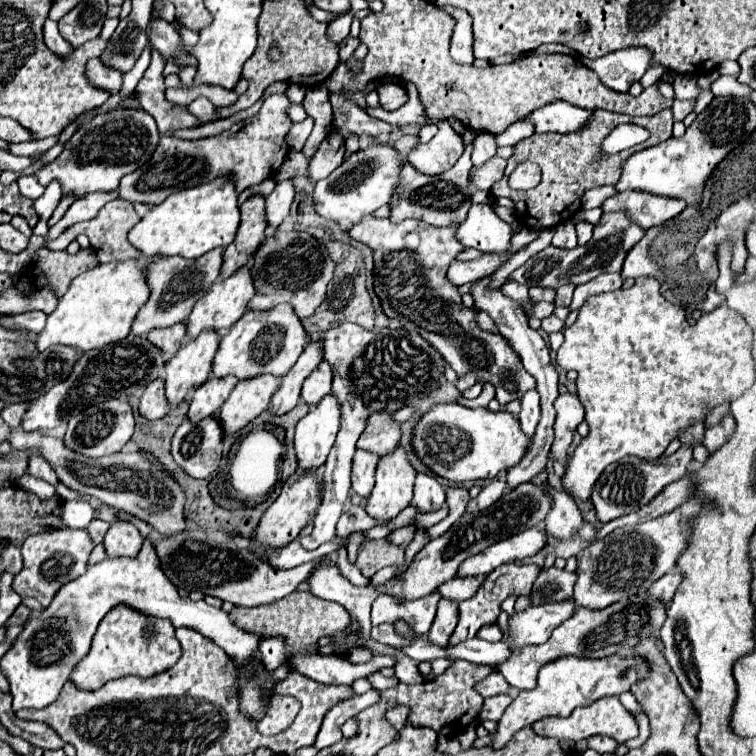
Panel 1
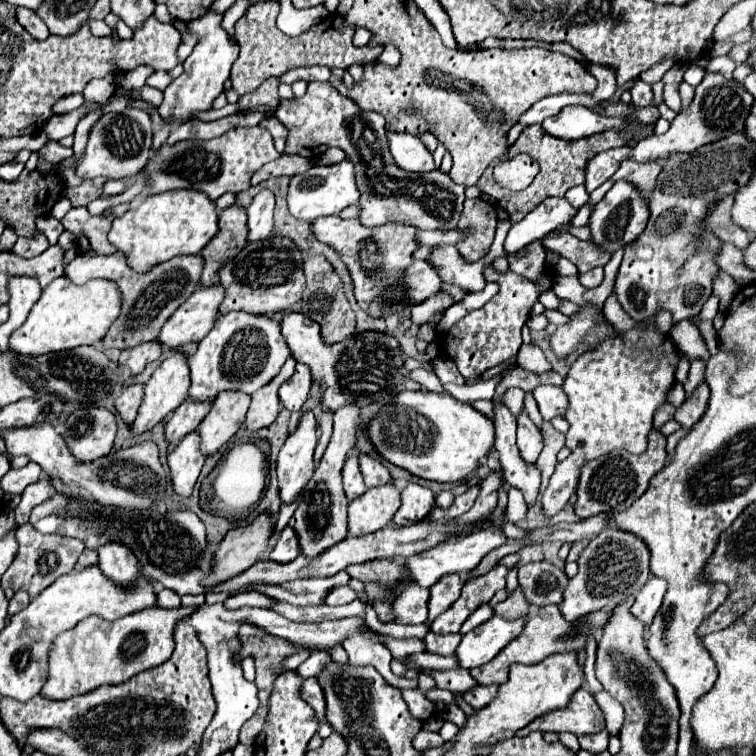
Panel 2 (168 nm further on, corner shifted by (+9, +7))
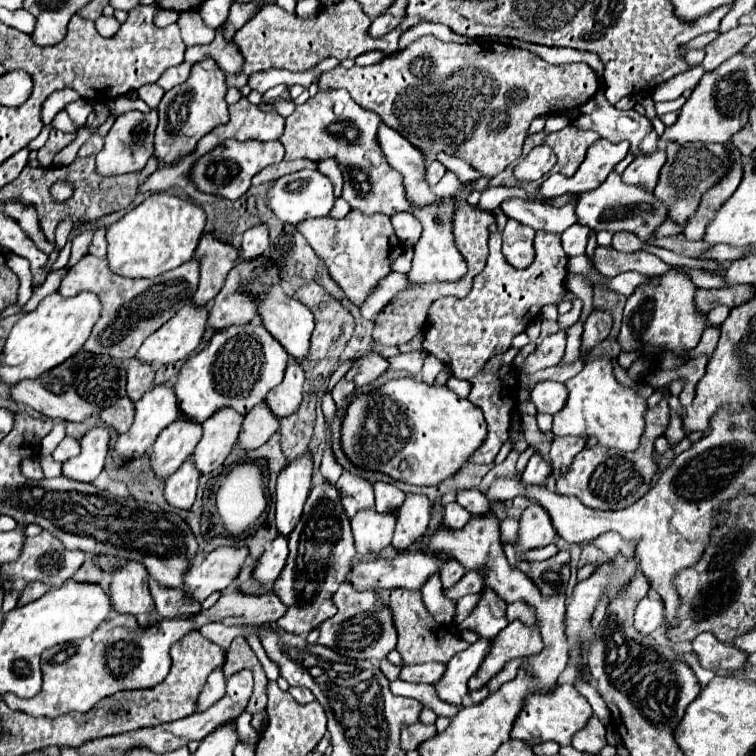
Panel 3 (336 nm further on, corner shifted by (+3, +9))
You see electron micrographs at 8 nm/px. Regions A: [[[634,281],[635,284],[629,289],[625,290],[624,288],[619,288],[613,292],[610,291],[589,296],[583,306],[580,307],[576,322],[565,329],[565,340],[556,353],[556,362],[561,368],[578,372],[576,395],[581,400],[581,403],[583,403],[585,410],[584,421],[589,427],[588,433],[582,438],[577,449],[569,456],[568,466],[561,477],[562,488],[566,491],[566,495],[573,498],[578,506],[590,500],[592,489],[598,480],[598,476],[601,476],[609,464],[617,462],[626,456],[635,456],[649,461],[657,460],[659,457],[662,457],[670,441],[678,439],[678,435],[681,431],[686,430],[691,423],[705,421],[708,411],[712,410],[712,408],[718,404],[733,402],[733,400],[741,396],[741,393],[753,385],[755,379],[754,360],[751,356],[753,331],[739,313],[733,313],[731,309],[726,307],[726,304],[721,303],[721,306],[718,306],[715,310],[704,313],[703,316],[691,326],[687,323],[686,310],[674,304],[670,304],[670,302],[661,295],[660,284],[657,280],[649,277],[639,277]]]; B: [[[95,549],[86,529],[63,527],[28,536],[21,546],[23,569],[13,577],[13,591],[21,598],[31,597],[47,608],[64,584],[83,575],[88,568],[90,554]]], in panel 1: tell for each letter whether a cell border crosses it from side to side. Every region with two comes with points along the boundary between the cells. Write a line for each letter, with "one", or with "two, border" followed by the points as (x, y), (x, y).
A: one
B: one

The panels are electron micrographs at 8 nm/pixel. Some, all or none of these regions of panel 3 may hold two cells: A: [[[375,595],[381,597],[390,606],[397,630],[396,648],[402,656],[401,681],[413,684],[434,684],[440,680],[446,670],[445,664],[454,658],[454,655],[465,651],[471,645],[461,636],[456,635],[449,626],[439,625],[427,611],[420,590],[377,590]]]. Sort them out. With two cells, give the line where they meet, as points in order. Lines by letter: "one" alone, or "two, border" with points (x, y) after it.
A: two, border (444, 664), (442, 662), (427, 661), (405, 664), (403, 666)

